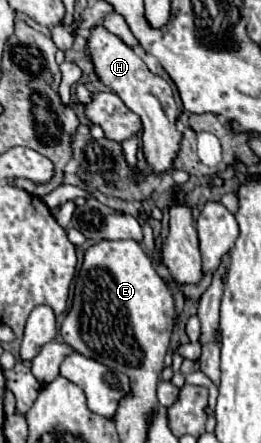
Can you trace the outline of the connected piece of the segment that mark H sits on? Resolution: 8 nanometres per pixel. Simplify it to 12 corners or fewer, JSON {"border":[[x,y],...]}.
{"border":[[105,27],[89,37],[103,85],[143,121],[153,171],[173,165],[181,133],[173,91]]}

